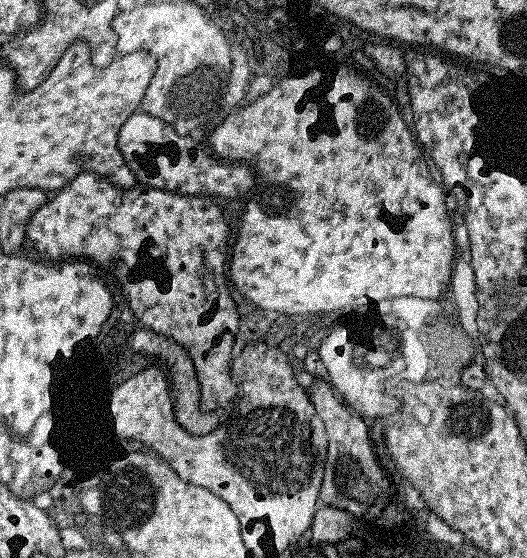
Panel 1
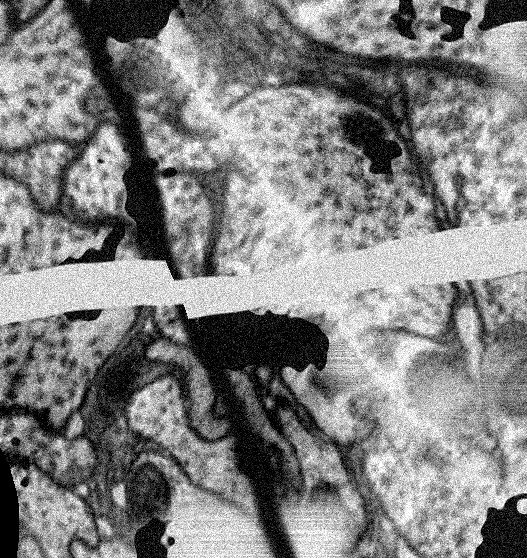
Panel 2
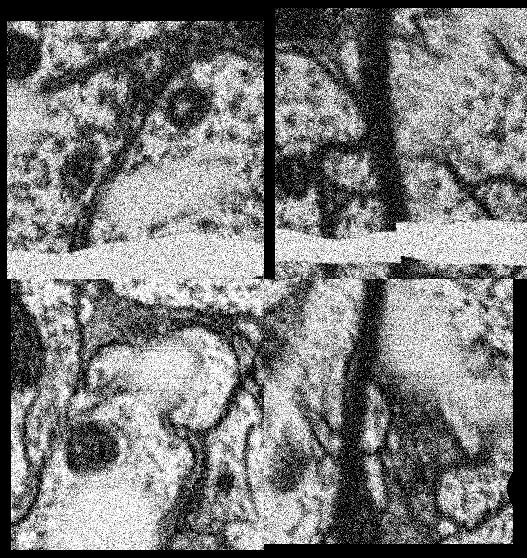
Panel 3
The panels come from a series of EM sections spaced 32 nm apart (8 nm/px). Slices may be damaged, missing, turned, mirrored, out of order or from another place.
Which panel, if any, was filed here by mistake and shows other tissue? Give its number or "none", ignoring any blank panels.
none

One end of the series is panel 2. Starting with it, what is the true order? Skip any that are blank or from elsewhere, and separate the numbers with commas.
2, 1, 3

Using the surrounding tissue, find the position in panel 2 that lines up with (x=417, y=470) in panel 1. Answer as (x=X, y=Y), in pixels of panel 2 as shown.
(x=390, y=498)

